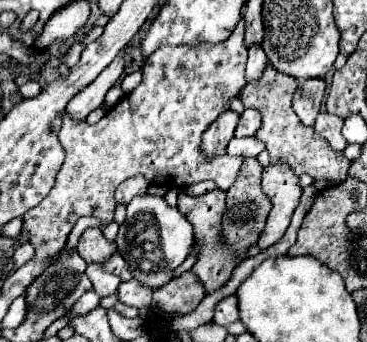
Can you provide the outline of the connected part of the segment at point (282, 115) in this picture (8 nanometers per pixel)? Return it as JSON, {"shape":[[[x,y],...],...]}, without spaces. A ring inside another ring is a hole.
{"shape":[[[267,63],[261,79],[245,83],[245,87],[239,93],[239,101],[243,103],[245,109],[257,109],[261,113],[261,127],[255,133],[255,137],[265,143],[265,147],[271,155],[271,161],[283,159],[291,165],[291,169],[297,175],[307,173],[315,181],[329,179],[329,181],[341,183],[347,177],[347,169],[351,163],[343,157],[343,153],[333,151],[331,145],[325,139],[321,139],[313,127],[305,127],[301,123],[301,119],[295,115],[295,111],[291,107],[291,99],[293,99],[293,93],[297,91],[297,87],[299,87],[299,83],[295,77],[287,77],[287,75],[275,71]]]}

